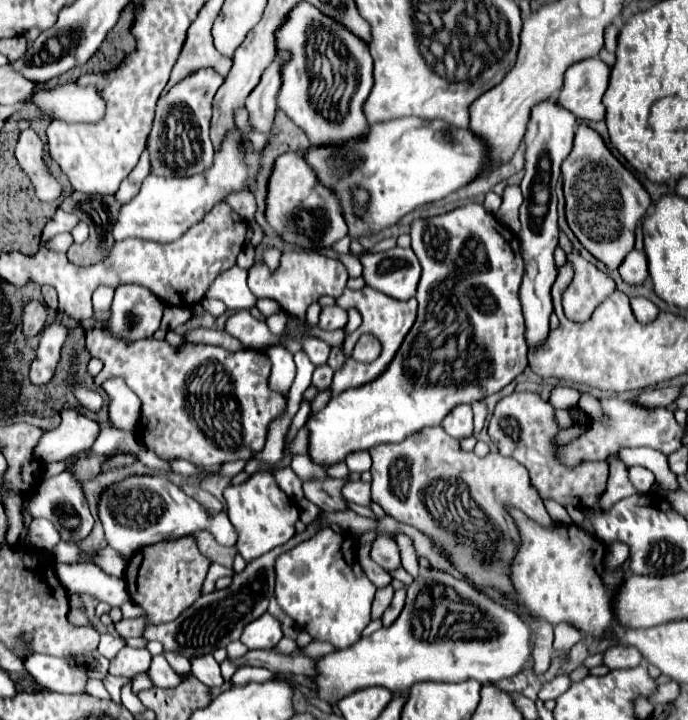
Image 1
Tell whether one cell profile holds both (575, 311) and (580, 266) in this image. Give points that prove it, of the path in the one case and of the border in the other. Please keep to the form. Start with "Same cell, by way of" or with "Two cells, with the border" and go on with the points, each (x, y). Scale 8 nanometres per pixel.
Same cell, by way of (579, 300)

